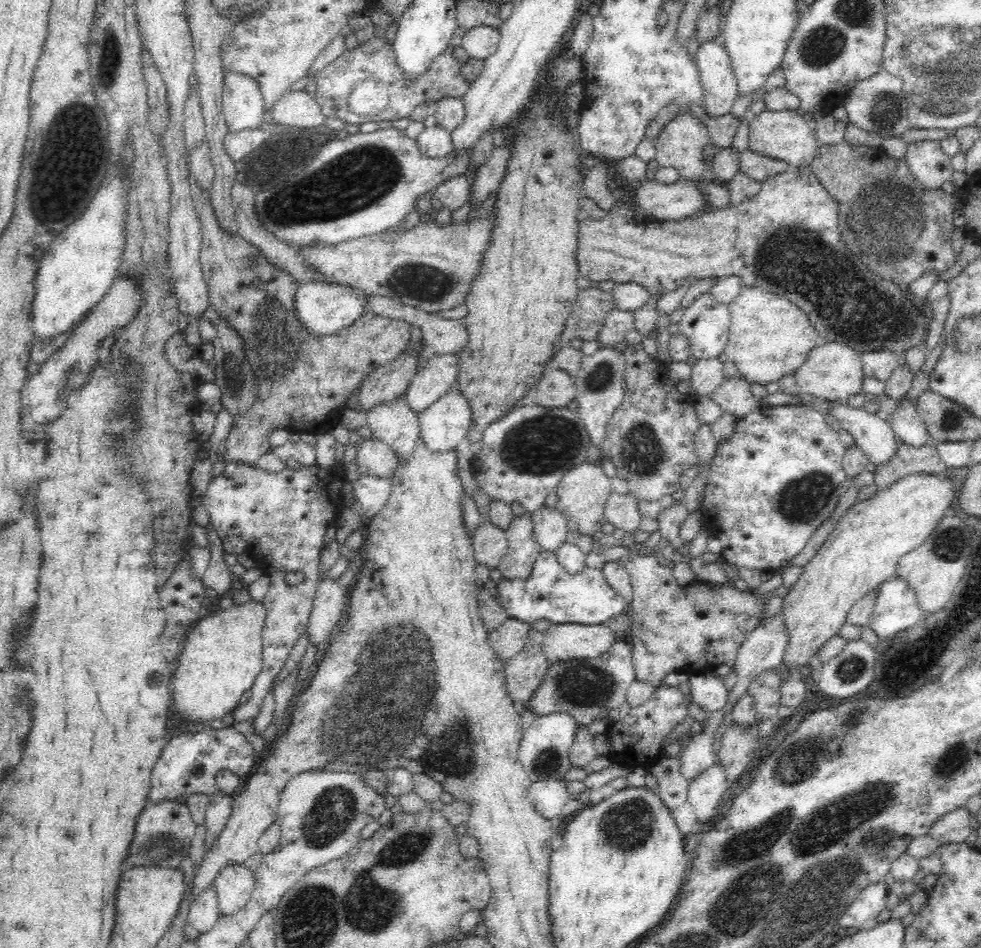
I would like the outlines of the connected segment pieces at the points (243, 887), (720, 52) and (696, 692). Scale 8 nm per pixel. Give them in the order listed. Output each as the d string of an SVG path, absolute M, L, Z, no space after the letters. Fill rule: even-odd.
M228 865L220 869L213 882L220 915L236 914L250 900L255 886L254 873L244 865Z
M722 37L700 44L696 60L704 88L705 112L710 117L730 113L740 95L732 69L732 60Z
M710 671L690 672L689 683L693 701L708 713L722 709L729 699L729 691L722 681Z

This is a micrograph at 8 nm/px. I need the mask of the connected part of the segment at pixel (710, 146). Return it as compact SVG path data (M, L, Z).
M686 113L680 114L664 125L662 132L655 138L656 162L659 167L671 167L678 173L681 180L698 181L703 173L710 170L718 152L717 142L713 140L707 125L699 116Z

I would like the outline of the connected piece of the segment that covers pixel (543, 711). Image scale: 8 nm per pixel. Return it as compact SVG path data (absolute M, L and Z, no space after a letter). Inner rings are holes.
M618 640L606 653L596 658L582 658L570 664L548 666L526 708L536 717L568 713L577 725L590 725L598 719L609 720L613 711L626 703L628 687L637 679L632 654L633 646Z

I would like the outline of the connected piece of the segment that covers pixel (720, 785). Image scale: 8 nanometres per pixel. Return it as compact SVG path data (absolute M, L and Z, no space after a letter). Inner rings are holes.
M717 760L688 783L687 801L693 806L698 824L708 822L717 815L721 799L728 792L730 782L724 767Z

